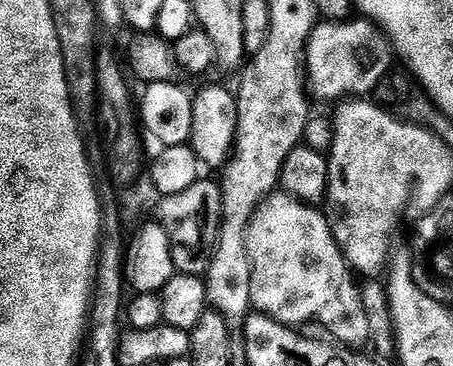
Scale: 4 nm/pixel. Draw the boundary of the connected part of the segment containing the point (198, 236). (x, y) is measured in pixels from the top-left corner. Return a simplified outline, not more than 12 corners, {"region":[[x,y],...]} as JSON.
{"region":[[201,177],[166,195],[158,222],[175,244],[179,274],[204,277],[217,238],[222,201],[206,193],[219,182]]}

